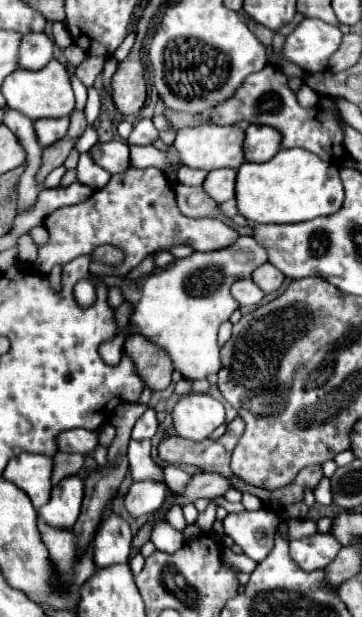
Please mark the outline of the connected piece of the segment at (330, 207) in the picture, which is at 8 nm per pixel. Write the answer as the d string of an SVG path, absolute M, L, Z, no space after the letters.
M301 148L279 150L263 164L243 162L239 166L235 200L239 214L253 224L297 224L317 216L329 216L343 204L339 166Z

